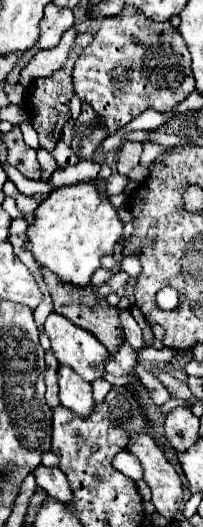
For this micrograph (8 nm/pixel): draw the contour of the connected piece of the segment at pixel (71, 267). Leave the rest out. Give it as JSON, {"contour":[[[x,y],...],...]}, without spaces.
{"contour":[[[79,182],[73,186],[61,186],[53,190],[37,208],[35,220],[27,230],[27,250],[33,252],[35,260],[55,272],[63,282],[71,282],[77,286],[85,286],[91,280],[91,274],[101,268],[101,258],[105,254],[113,254],[115,244],[119,242],[123,232],[123,222],[117,214],[117,208],[109,202],[109,194],[99,190],[95,182]]]}

